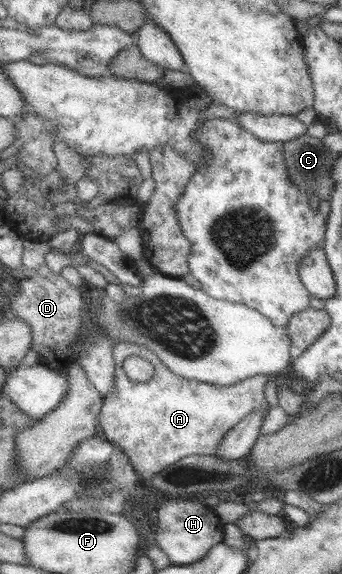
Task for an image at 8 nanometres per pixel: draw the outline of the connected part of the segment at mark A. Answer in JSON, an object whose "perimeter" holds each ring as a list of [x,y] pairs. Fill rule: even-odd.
{"perimeter":[[[123,341],[114,346],[114,359],[116,362],[115,374],[117,378],[117,388],[115,394],[104,398],[105,404],[101,408],[100,414],[100,434],[102,437],[119,446],[131,458],[131,463],[138,474],[150,480],[150,478],[179,463],[179,460],[186,459],[190,455],[214,455],[219,452],[222,440],[233,428],[238,427],[243,420],[246,420],[253,412],[267,409],[269,402],[266,398],[266,389],[271,376],[255,376],[243,380],[242,383],[229,387],[218,386],[199,382],[199,380],[187,380],[184,376],[175,374],[158,356],[155,356],[148,346],[133,344]],[[129,356],[142,356],[155,367],[154,377],[145,383],[135,383],[125,372],[124,362]]]}

